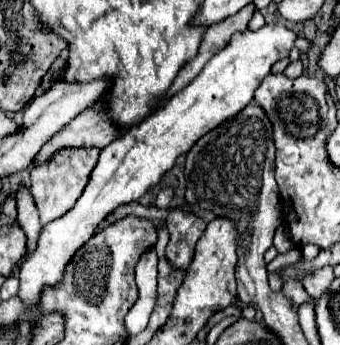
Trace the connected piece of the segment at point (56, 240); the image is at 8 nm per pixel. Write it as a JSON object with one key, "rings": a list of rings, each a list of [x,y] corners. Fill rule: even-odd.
{"rings":[[[276,23],[264,25],[258,31],[248,29],[234,35],[224,51],[210,59],[210,63],[206,63],[200,75],[186,89],[168,99],[164,107],[158,107],[158,111],[146,117],[142,125],[128,129],[122,137],[114,139],[114,143],[106,145],[100,151],[98,165],[94,167],[76,207],[72,207],[68,215],[62,215],[54,223],[42,227],[36,251],[22,263],[18,273],[20,299],[28,305],[34,305],[44,285],[60,283],[66,263],[74,251],[78,251],[78,247],[92,237],[96,225],[118,205],[138,201],[152,185],[160,181],[180,153],[188,151],[202,135],[218,127],[218,123],[242,111],[254,99],[254,91],[262,79],[270,75],[272,65],[288,57],[294,41],[296,33]]]}

